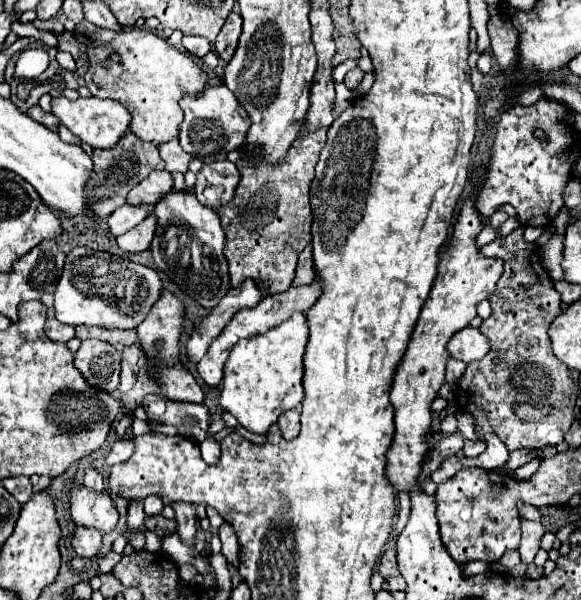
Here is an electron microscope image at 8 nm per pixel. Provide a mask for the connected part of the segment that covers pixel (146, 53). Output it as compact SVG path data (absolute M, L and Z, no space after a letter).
M89 21L79 23L77 37L87 45L89 71L85 85L95 97L115 99L131 113L131 133L143 141L167 143L179 135L183 111L179 101L187 95L201 95L209 85L209 75L185 53L173 49L165 39L151 31L113 33L99 29Z

